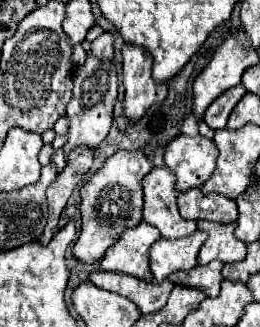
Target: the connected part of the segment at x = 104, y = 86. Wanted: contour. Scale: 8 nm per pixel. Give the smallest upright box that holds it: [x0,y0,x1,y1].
[63,52,117,156]

